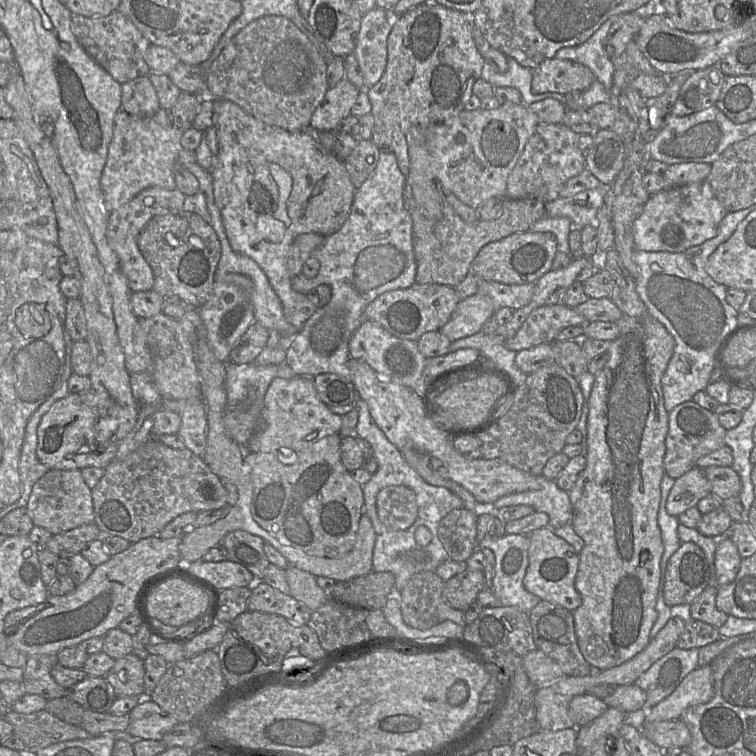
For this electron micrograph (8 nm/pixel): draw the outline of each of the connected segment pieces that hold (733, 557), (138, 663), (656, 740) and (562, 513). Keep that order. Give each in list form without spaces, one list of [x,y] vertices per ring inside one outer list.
[[[729,536],[717,540],[715,551],[714,583],[717,587],[734,581],[741,565],[742,558]]]
[[[130,653],[115,659],[114,666],[105,678],[119,696],[144,697],[144,659],[136,653]]]
[[[681,719],[646,723],[642,728],[643,735],[661,749],[680,747],[687,749],[692,735]]]
[[[546,481],[546,484],[537,490],[529,490],[508,494],[496,500],[493,505],[502,507],[526,505],[536,512],[544,512],[549,517],[549,525],[554,533],[572,545],[580,553],[583,539],[578,536],[571,524],[572,505],[569,493],[560,489],[556,481]]]

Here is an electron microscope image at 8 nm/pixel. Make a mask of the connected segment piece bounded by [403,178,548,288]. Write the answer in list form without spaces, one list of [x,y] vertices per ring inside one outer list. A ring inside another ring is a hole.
[[[438,179],[433,180],[439,193],[439,205],[443,212],[440,221],[426,219],[418,210],[411,186],[406,182],[403,192],[404,206],[412,218],[412,241],[417,265],[416,283],[442,284],[455,287],[471,272],[471,265],[478,252],[487,244],[499,241],[515,233],[527,232],[530,226],[546,215],[546,204],[541,199],[506,199],[498,217],[467,224],[450,206]]]

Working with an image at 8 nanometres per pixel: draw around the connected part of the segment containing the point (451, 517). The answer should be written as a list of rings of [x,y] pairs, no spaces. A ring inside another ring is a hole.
[[[465,508],[449,512],[439,523],[438,537],[450,559],[464,563],[477,548],[477,515]]]

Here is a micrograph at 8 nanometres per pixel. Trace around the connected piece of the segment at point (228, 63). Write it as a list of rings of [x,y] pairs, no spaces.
[[[270,15],[253,20],[223,48],[206,74],[207,93],[231,101],[270,126],[289,132],[310,128],[312,114],[329,88],[327,60],[290,19]]]

